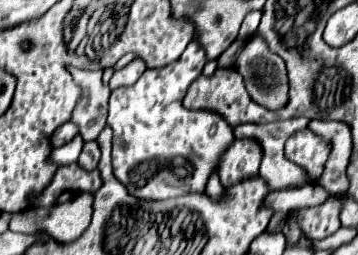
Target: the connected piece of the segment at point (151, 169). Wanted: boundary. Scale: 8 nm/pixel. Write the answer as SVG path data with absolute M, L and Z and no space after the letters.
M191 40L179 60L163 68L145 70L145 74L133 86L111 90L107 126L113 128L111 152L113 173L115 178L129 190L131 196L165 200L183 196L187 192L203 192L211 170L219 162L219 156L235 140L233 128L227 126L227 122L223 122L223 118L219 118L217 114L205 110L193 112L183 106L183 96L187 94L187 88L195 78L199 78L205 64L207 64L205 50L201 50L201 44L197 40Z

